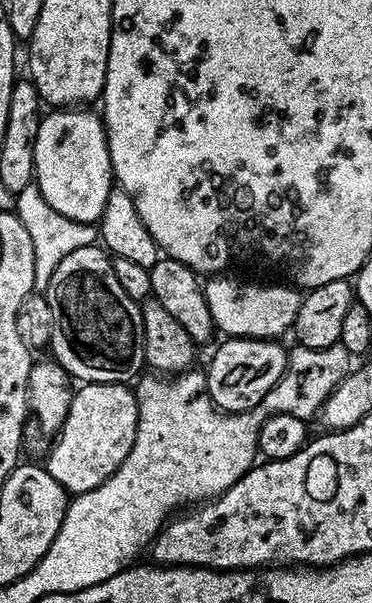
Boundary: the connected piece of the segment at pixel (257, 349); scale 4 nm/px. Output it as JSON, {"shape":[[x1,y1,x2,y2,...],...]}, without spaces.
{"shape":[[229,338,212,354,206,365,208,394,217,410,237,414,243,410,252,410,278,384,286,372,288,350,283,341,270,338]]}

